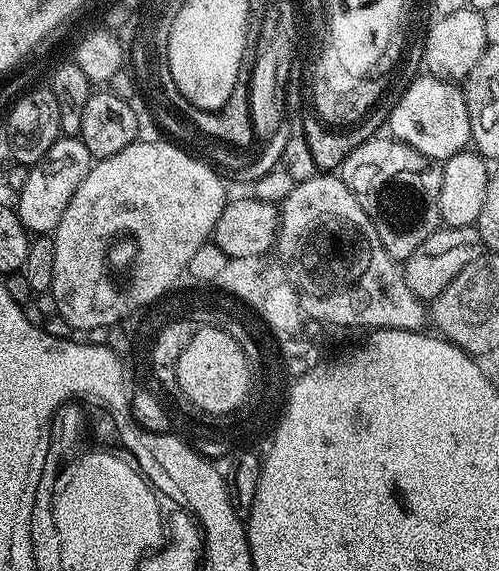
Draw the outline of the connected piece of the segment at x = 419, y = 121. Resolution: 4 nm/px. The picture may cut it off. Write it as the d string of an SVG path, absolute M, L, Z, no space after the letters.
M422 73L419 79L411 81L410 88L399 97L398 104L395 102L391 106L388 131L393 138L400 140L412 149L416 149L416 153L435 161L444 161L456 153L467 150L471 146L472 140L470 138L470 118L468 117L465 90L457 82L440 79L429 73Z

